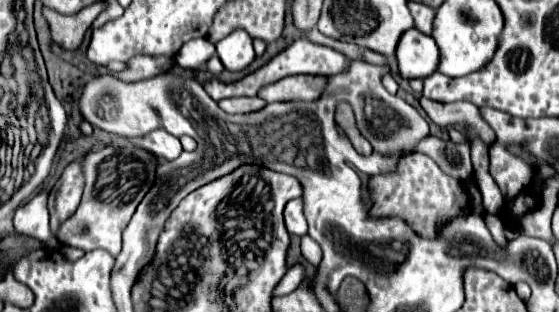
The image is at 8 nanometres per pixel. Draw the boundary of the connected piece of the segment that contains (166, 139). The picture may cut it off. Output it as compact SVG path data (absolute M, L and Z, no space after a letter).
M154 130L146 136L140 138L124 138L128 144L132 146L140 146L144 150L148 150L150 154L154 154L160 160L174 160L180 156L182 152L182 144L176 136L168 134L166 130Z

